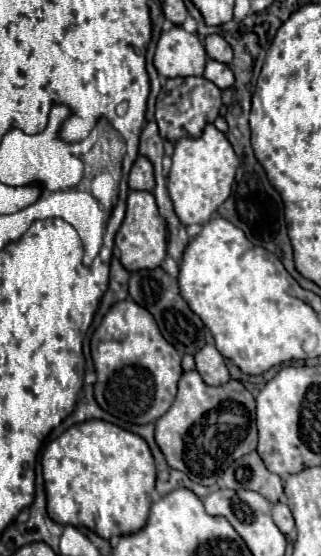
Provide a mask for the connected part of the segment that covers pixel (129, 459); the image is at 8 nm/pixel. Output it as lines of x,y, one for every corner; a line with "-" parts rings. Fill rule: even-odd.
102,420
74,424
60,438
50,442
42,452
42,474
46,486
48,514
56,524
76,528
82,526
96,532
104,540
122,534
136,534
138,530
142,530
142,526
146,526
146,518
152,506
156,470
154,458
144,438

